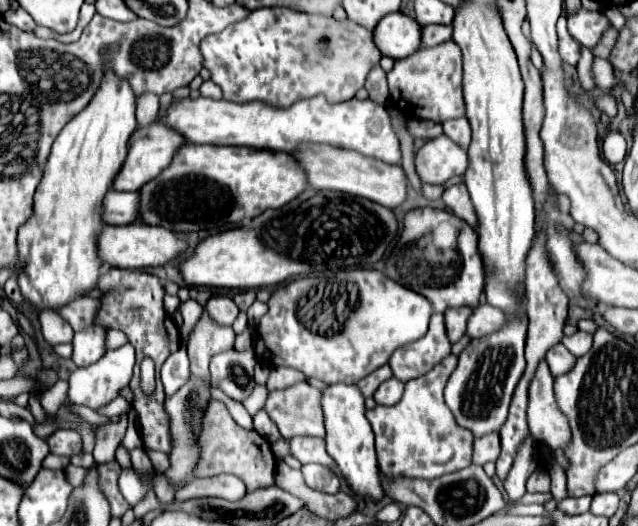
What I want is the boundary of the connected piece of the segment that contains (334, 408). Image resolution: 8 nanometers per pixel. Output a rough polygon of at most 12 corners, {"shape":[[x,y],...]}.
{"shape":[[356,384],[322,392],[326,450],[348,488],[384,498]]}

